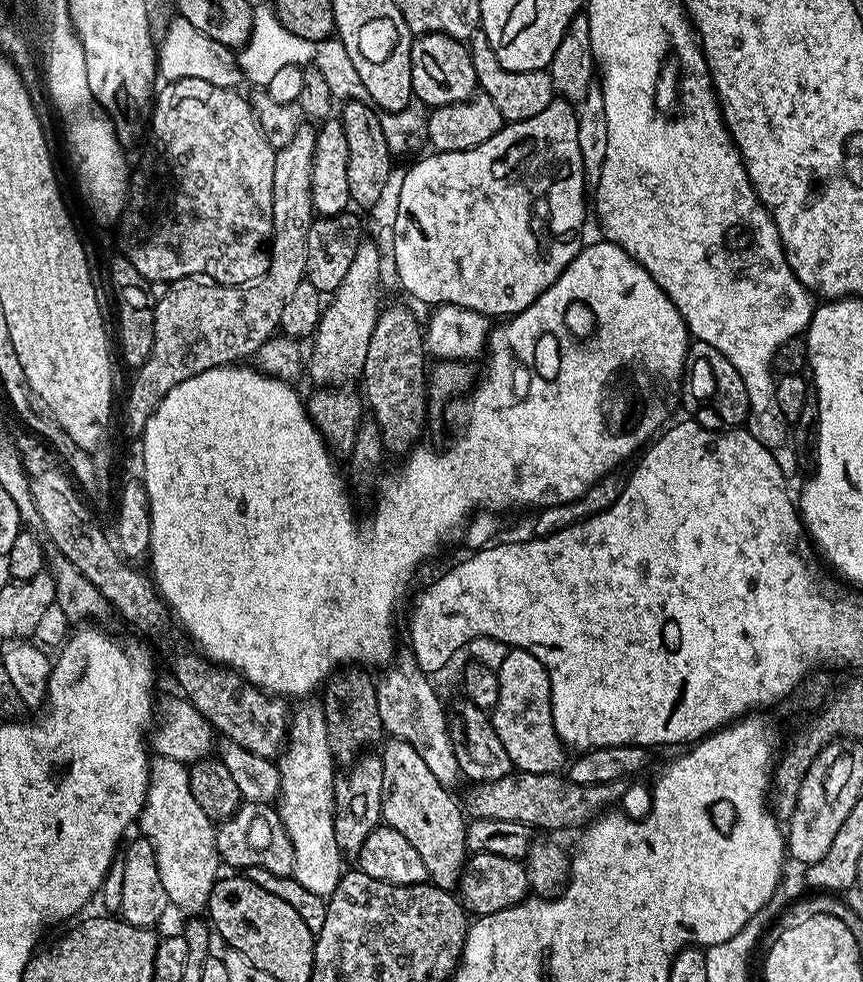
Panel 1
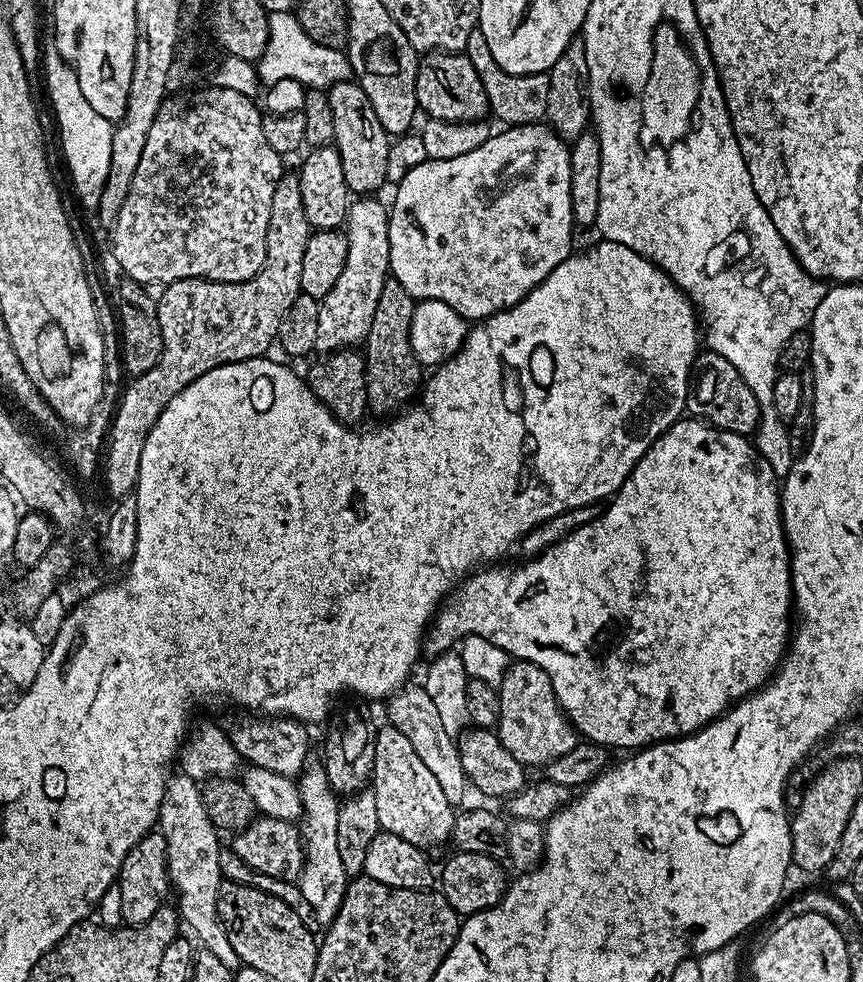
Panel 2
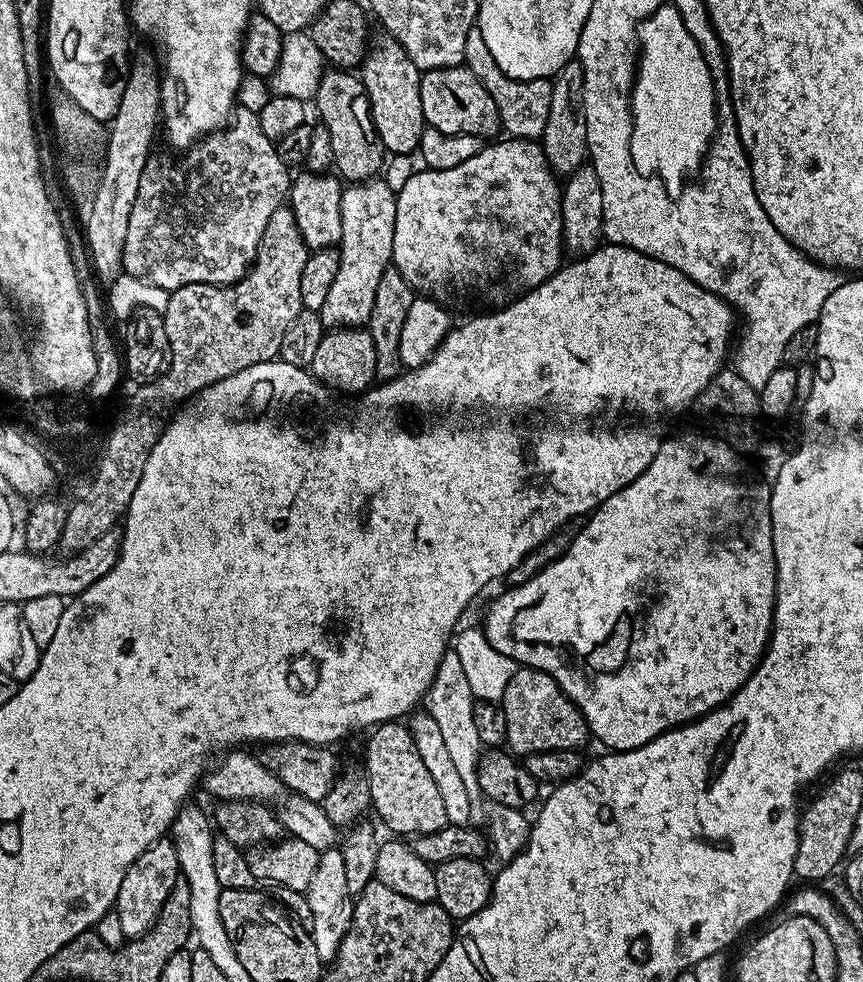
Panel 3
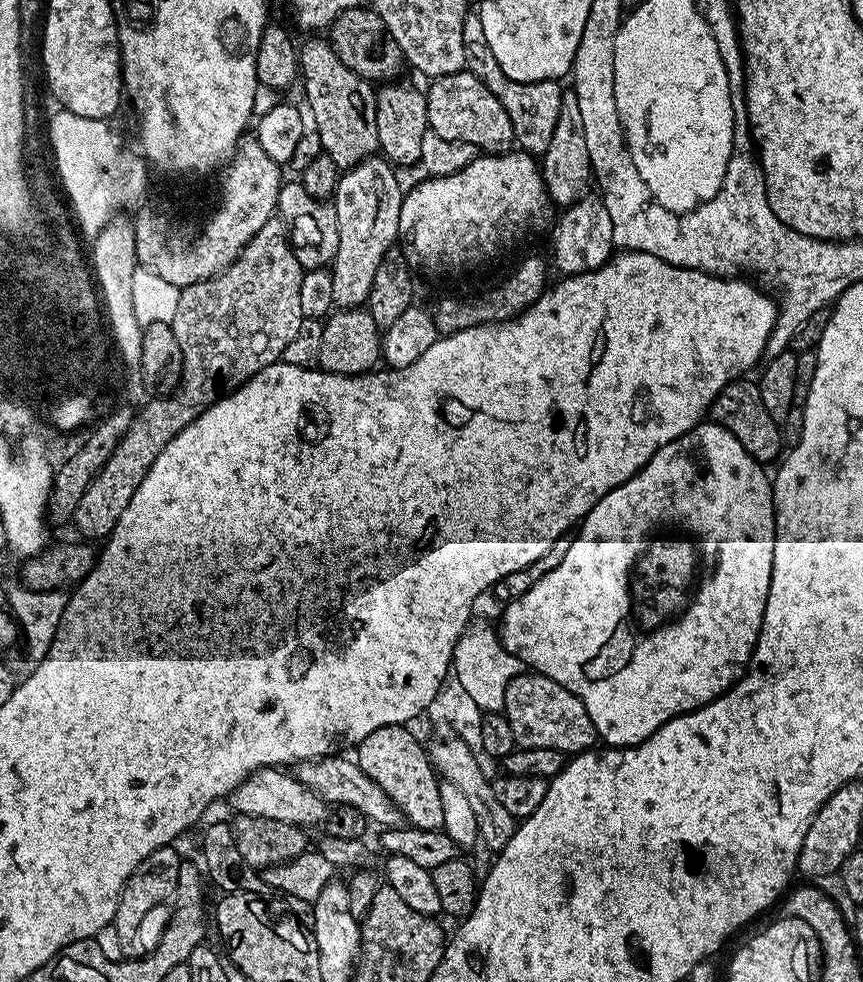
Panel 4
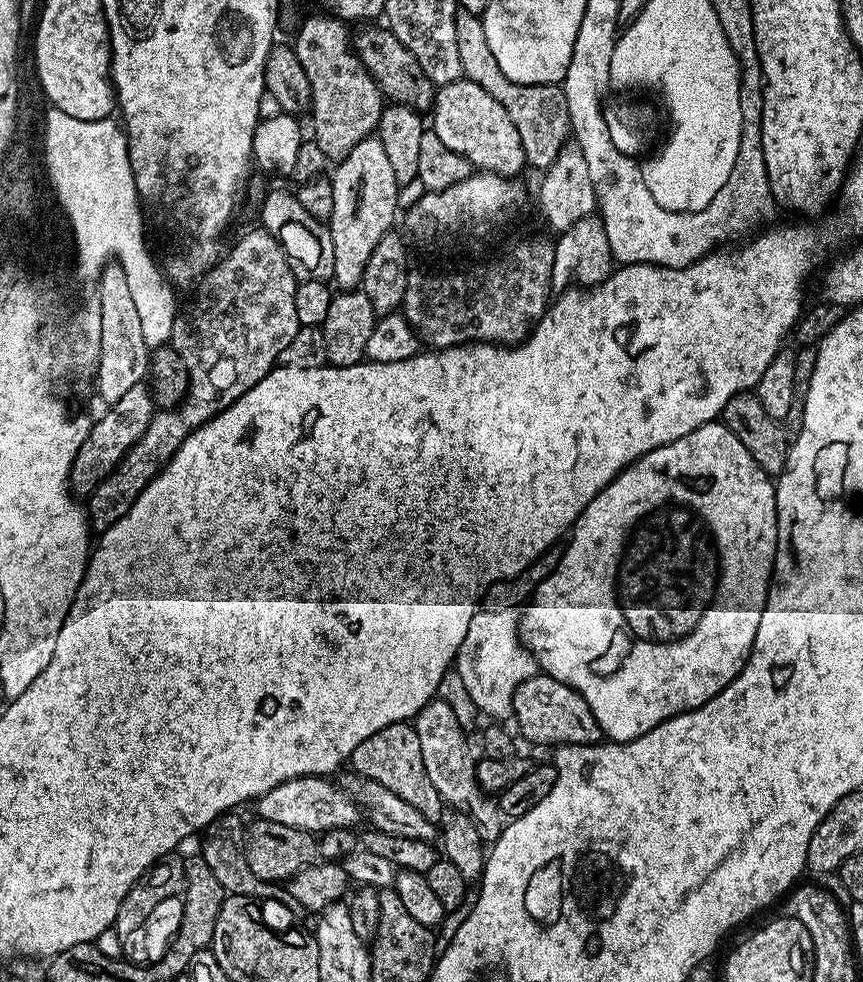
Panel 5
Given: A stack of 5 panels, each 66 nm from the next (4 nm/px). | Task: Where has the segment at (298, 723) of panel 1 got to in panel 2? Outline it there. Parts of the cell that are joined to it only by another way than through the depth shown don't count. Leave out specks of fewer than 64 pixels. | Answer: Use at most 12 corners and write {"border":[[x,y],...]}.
{"border":[[323,767],[298,780],[304,868],[298,885],[320,926],[350,877],[338,855],[341,801]]}

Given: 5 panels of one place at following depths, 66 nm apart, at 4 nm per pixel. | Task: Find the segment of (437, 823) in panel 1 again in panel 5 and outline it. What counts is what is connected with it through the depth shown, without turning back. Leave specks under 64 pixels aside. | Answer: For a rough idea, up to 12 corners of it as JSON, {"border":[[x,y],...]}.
{"border":[[411,723],[370,734],[350,764],[436,822],[444,799]]}

